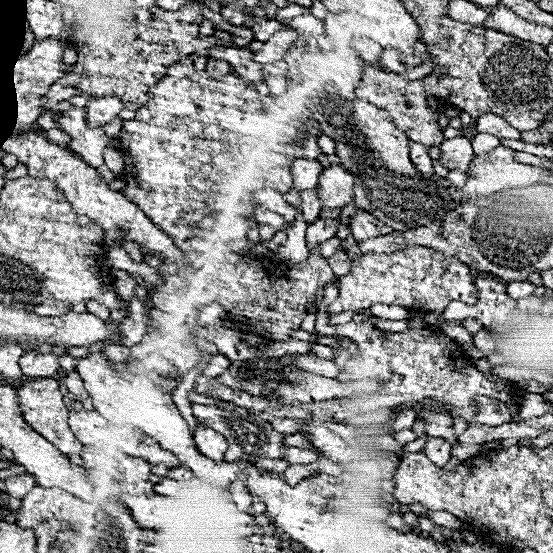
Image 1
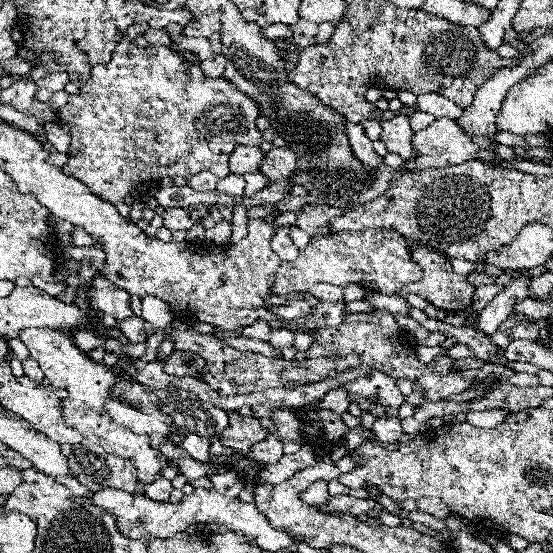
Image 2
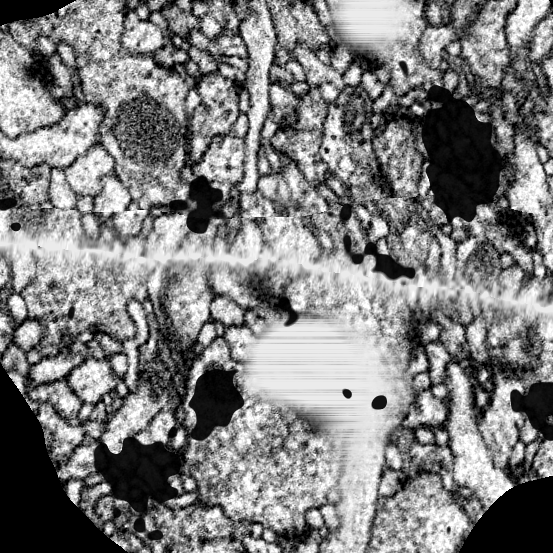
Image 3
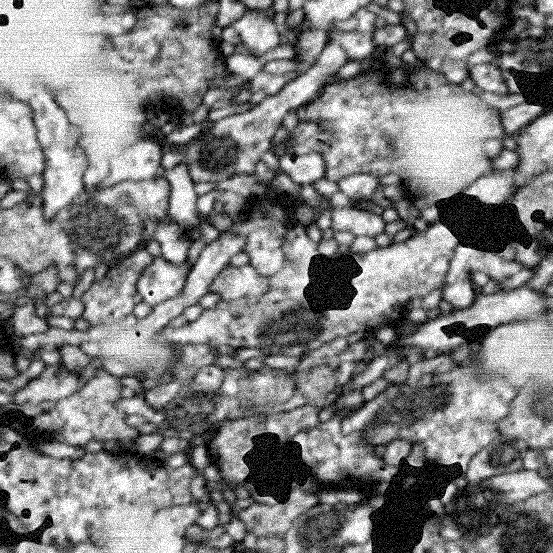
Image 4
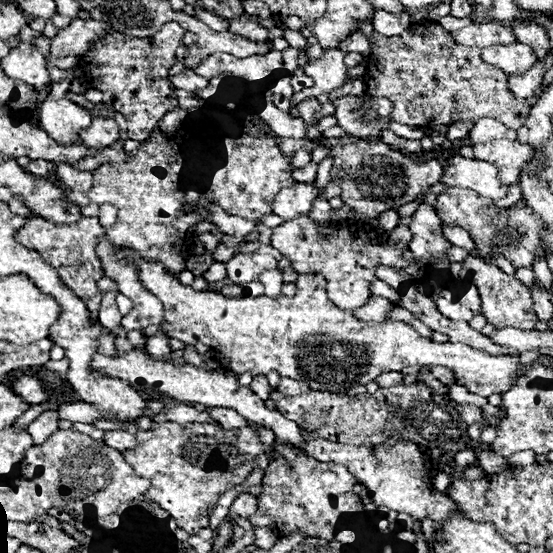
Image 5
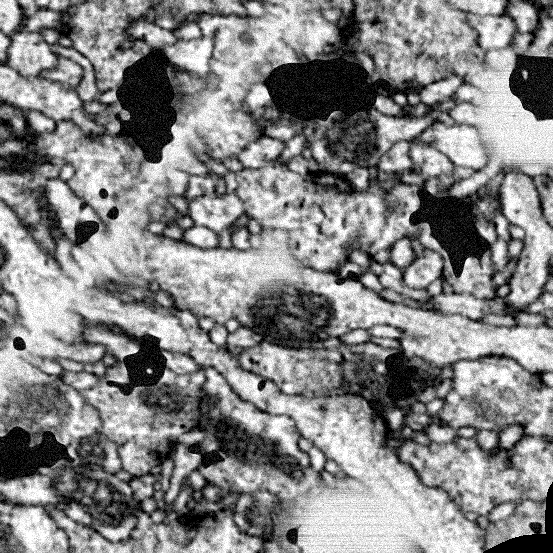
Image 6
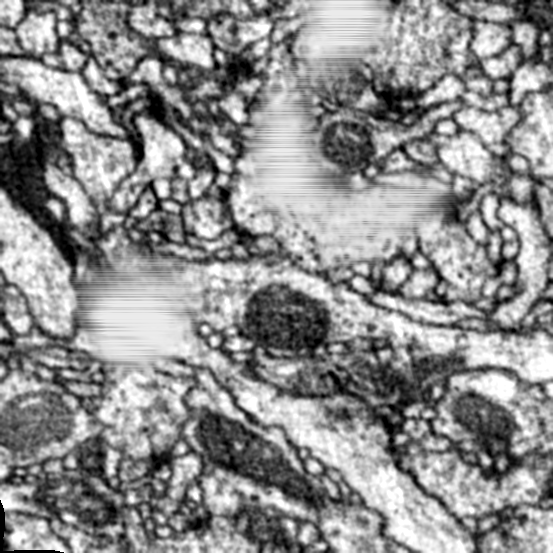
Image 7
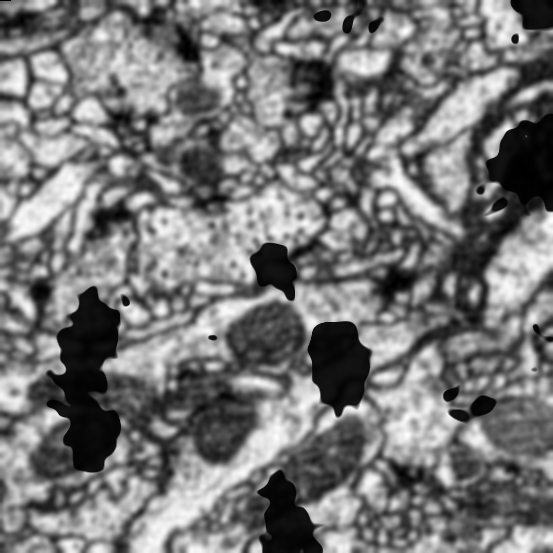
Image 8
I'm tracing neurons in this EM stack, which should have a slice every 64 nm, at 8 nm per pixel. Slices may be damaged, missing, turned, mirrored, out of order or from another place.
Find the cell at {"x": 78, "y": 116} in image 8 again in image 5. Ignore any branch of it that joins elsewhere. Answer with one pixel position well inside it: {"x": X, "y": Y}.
{"x": 458, "y": 131}

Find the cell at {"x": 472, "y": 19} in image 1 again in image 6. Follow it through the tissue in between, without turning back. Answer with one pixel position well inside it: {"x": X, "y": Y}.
{"x": 480, "y": 3}

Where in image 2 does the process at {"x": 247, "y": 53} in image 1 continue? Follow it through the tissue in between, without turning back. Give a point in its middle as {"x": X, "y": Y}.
{"x": 197, "y": 46}

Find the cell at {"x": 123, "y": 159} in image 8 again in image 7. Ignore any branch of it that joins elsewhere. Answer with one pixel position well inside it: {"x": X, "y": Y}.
{"x": 424, "y": 154}

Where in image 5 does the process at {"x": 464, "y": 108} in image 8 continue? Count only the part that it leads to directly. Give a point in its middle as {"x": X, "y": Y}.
{"x": 13, "y": 137}

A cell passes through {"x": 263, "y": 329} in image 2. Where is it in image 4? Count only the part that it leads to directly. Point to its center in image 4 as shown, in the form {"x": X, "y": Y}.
{"x": 281, "y": 361}

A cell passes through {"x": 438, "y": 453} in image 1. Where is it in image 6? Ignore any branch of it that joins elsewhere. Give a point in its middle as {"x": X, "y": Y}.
{"x": 420, "y": 422}

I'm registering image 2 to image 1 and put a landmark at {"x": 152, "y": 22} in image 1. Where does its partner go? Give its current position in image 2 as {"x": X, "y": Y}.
{"x": 91, "y": 0}

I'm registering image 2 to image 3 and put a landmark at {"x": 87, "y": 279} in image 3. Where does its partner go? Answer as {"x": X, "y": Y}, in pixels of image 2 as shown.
{"x": 373, "y": 50}

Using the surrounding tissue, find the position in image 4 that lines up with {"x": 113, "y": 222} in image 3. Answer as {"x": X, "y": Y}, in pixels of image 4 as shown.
{"x": 145, "y": 137}

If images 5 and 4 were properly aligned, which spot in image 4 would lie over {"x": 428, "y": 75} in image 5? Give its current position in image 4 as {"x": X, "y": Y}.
{"x": 157, "y": 57}

